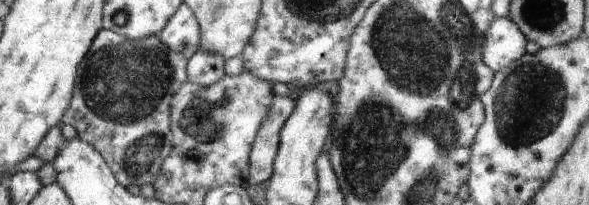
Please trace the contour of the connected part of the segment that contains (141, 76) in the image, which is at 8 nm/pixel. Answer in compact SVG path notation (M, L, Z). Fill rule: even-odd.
M102 28L97 38L93 40L91 50L77 67L73 96L62 121L66 125L73 126L78 138L85 140L97 150L121 186L139 188L143 184L153 185L157 180L161 165L171 152L173 140L169 128L171 100L181 84L188 80L187 62L187 58L171 52L158 36L131 40Z

